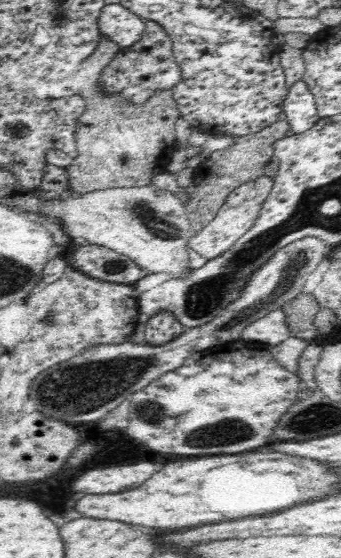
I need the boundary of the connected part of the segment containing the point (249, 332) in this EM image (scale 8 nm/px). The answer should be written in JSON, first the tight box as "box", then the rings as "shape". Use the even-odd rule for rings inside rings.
{"box":[240,310,290,346],"shape":[[[281,310],[269,311],[257,321],[249,323],[240,334],[240,339],[263,343],[268,346],[279,345],[289,339],[290,331]]]}

